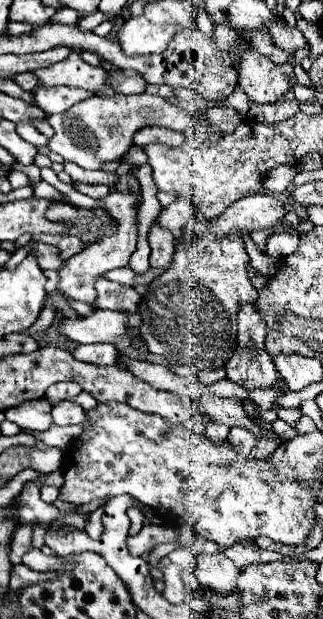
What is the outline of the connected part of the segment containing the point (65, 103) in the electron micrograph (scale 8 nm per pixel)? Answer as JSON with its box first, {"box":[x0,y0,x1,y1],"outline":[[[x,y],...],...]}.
{"box":[31,86,93,114],"outline":[[[39,86],[39,88],[33,88],[31,94],[33,94],[33,102],[41,110],[45,110],[47,114],[67,112],[79,100],[85,100],[85,98],[93,96],[93,94],[83,92],[79,88],[57,88],[57,86],[51,86],[51,88]]]}

